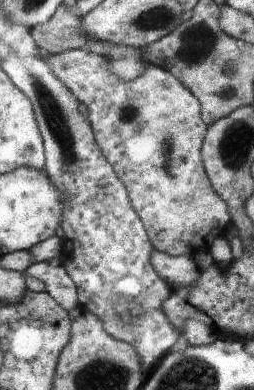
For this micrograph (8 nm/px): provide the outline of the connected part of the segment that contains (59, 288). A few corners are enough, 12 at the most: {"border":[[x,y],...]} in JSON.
{"border":[[60,258],[26,272],[43,281],[67,311],[81,305],[78,285]]}

